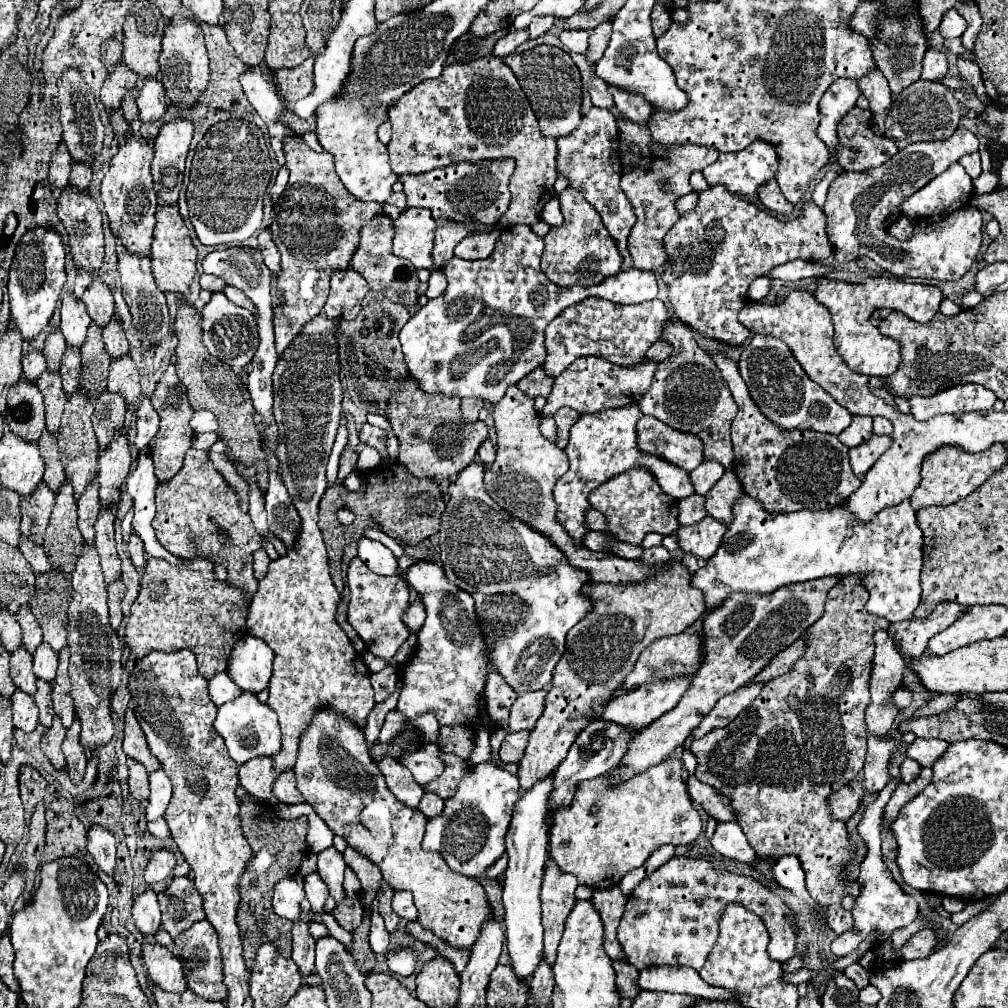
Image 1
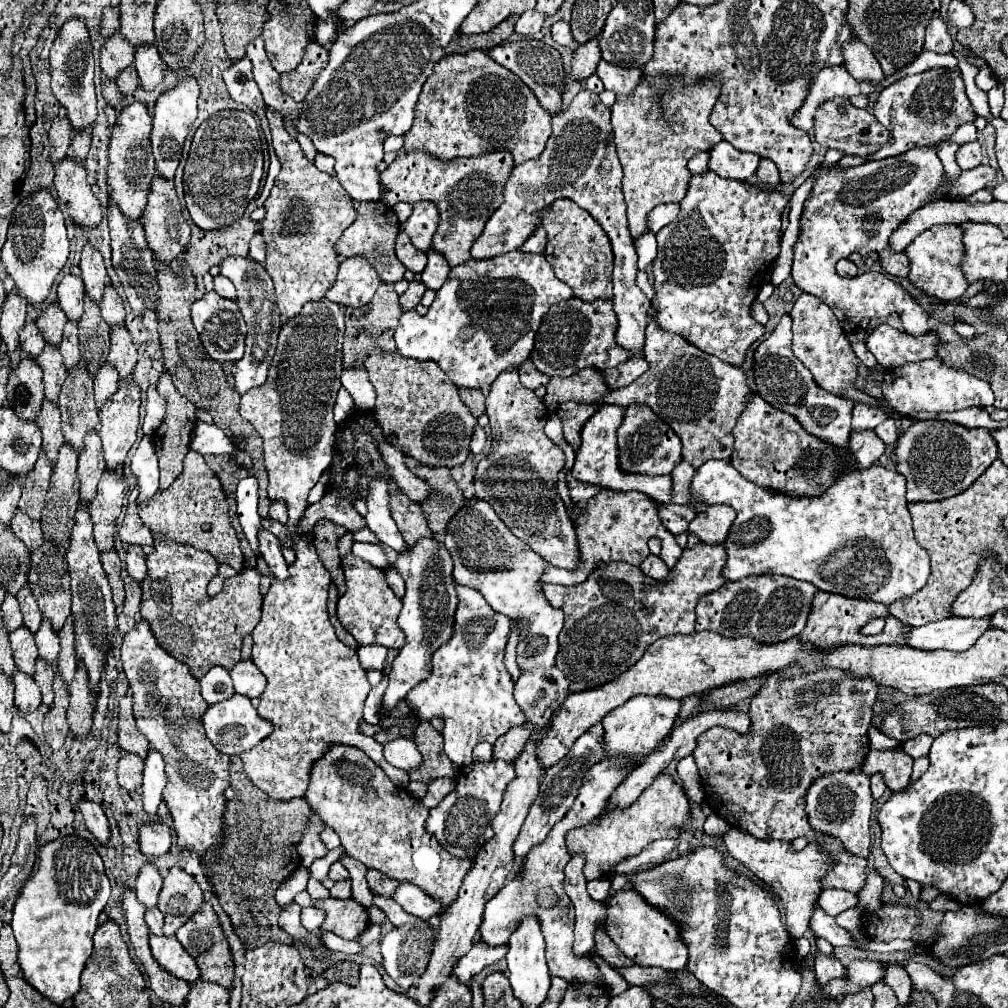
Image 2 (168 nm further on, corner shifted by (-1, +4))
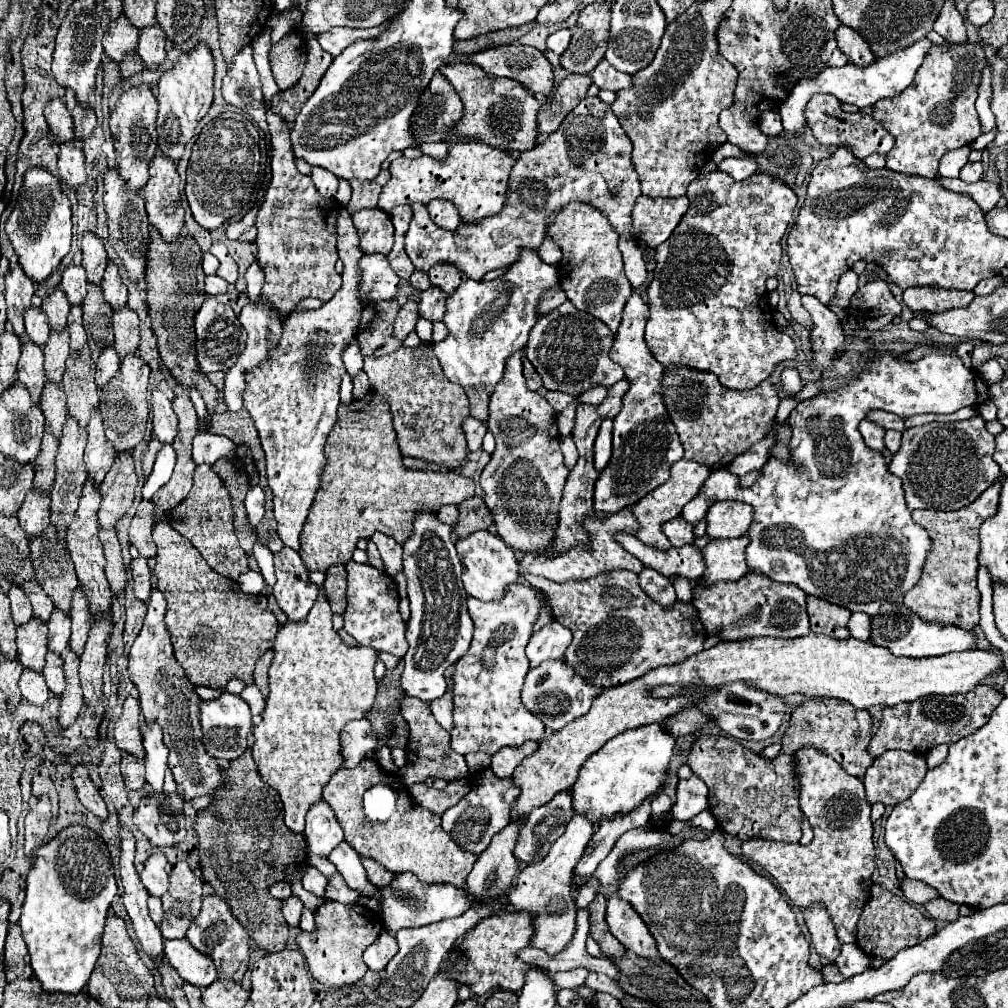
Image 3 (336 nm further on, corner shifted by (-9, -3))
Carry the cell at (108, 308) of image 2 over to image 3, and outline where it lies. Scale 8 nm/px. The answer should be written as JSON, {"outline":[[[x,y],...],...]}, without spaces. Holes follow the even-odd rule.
{"outline":[[[109,261],[105,275],[103,275],[103,295],[105,301],[111,305],[111,309],[123,309],[127,307],[127,287],[123,285],[123,279],[117,273],[117,267]]]}

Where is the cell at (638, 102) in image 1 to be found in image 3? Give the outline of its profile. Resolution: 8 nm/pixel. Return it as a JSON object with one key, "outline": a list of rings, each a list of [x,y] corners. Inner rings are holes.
{"outline":[[[601,59],[601,63],[591,71],[591,77],[599,89],[609,89],[609,91],[621,91],[629,89],[633,85],[633,77],[627,73],[621,73],[613,69],[607,59]]]}

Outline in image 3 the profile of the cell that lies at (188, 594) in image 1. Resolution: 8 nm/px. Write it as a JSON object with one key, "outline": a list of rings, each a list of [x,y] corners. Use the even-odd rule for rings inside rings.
{"outline":[[[157,523],[153,527],[153,541],[157,545],[157,557],[153,573],[157,577],[157,589],[163,593],[167,601],[165,611],[165,625],[171,635],[175,659],[185,669],[189,681],[193,685],[207,685],[207,687],[225,687],[229,679],[239,679],[243,683],[253,683],[253,667],[257,655],[271,649],[273,635],[277,633],[279,621],[267,607],[265,595],[249,595],[243,593],[233,579],[227,579],[213,571],[201,553],[173,527],[167,523]]]}

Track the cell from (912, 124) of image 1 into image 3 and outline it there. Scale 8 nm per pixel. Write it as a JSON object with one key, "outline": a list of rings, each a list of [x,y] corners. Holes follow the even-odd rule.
{"outline":[[[961,43],[961,45],[949,45],[949,47],[935,45],[925,57],[921,69],[917,71],[915,81],[901,95],[893,99],[881,99],[873,105],[873,119],[877,119],[895,137],[895,147],[887,155],[887,165],[885,165],[887,169],[921,175],[921,177],[935,177],[939,159],[947,151],[969,145],[981,135],[981,121],[975,111],[975,99],[977,99],[979,73],[985,63],[987,59],[985,59],[985,51],[981,43]]]}

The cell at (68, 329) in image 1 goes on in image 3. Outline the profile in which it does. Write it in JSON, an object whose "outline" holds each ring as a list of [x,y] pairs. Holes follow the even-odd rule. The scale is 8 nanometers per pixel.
{"outline":[[[69,265],[63,271],[63,281],[61,281],[61,289],[65,291],[69,303],[73,307],[79,307],[87,295],[87,275],[85,269],[81,265]]]}

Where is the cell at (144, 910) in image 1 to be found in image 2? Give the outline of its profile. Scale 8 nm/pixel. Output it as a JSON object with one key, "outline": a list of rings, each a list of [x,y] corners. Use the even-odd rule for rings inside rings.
{"outline":[[[147,862],[141,866],[135,888],[137,888],[137,898],[147,906],[147,908],[155,908],[157,906],[157,898],[159,898],[159,890],[161,890],[161,874],[157,870],[157,866],[153,862]]]}

